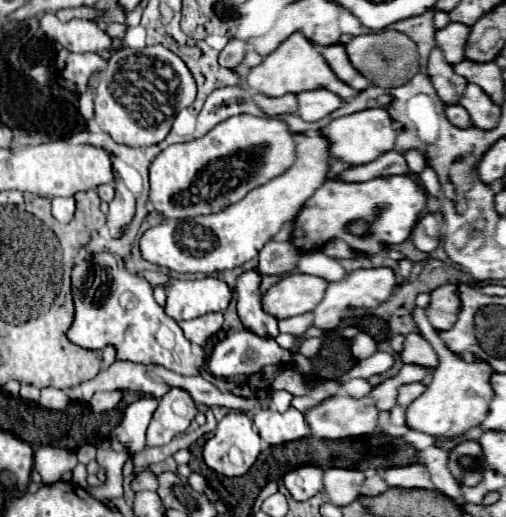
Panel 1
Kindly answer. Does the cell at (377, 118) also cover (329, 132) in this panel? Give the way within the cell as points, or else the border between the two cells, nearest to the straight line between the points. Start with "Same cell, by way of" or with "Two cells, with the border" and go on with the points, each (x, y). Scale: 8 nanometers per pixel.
Same cell, by way of (353, 123)

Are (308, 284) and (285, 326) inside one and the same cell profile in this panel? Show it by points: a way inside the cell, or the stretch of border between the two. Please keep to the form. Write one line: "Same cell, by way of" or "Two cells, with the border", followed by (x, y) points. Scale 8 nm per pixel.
Two cells, with the border (278, 320), (289, 319), (290, 317), (295, 317), (296, 315), (303, 315), (304, 313), (314, 312)

